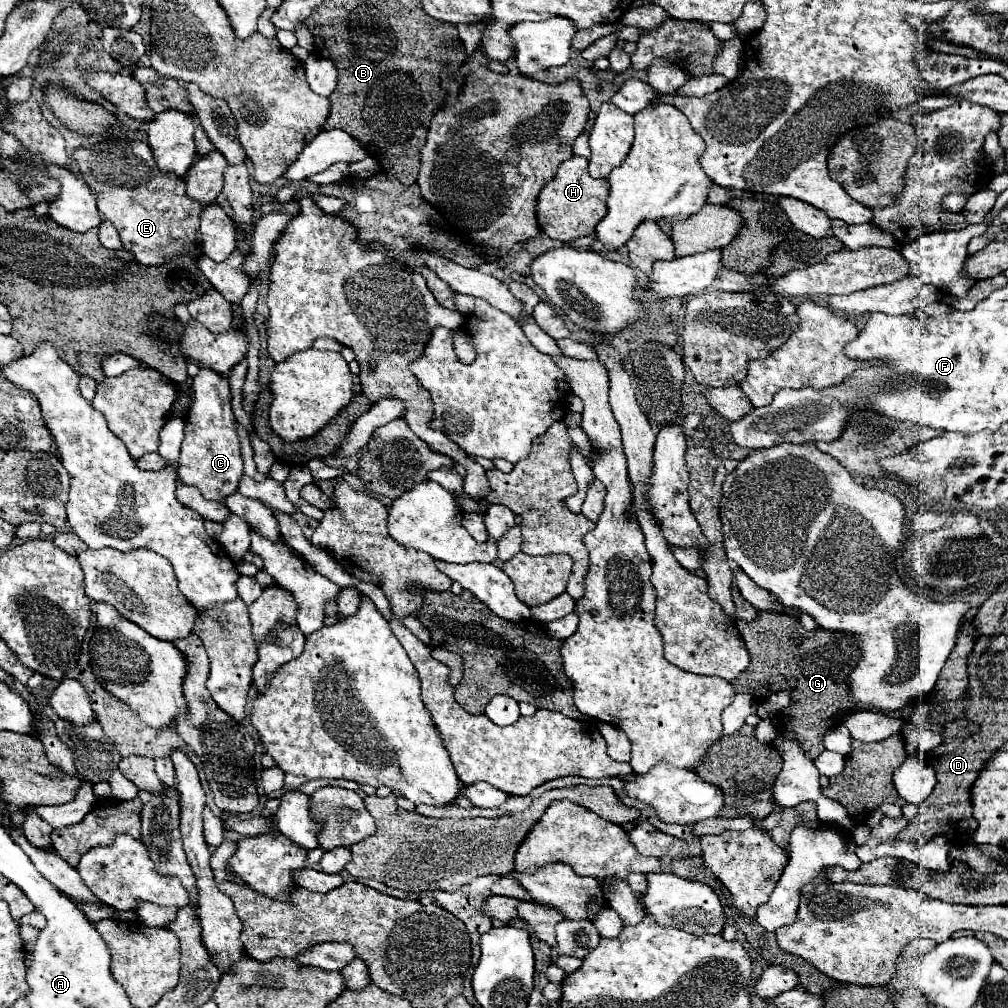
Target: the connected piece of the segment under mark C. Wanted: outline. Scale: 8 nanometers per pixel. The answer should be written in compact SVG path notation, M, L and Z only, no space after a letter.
M201 369L193 379L195 403L185 419L185 439L179 457L179 479L201 491L205 499L223 501L237 491L239 479L243 475L243 459L239 451L239 439L235 431L235 415L231 409L229 383L223 375Z

